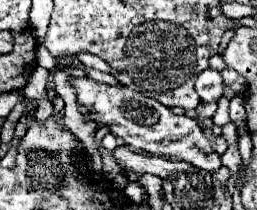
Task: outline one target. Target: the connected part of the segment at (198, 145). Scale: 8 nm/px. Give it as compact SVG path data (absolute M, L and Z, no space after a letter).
M73 78L73 86L77 88L77 102L85 106L91 114L89 118L95 120L99 126L109 126L115 136L121 136L129 146L139 148L143 152L175 158L189 162L201 170L215 172L221 166L219 154L213 150L211 142L207 140L201 120L207 116L203 110L215 110L215 104L199 104L197 118L175 116L167 106L159 104L153 98L143 96L141 92L133 92L129 88L115 88L107 84L99 84L91 78Z

